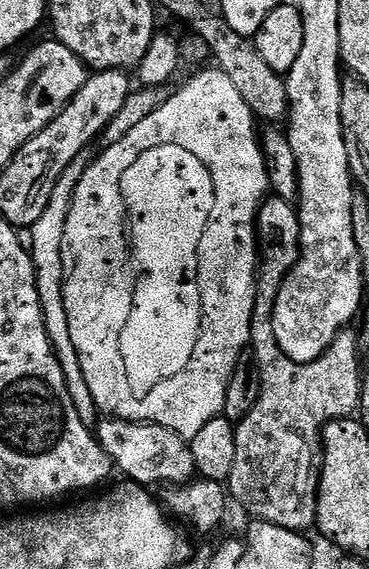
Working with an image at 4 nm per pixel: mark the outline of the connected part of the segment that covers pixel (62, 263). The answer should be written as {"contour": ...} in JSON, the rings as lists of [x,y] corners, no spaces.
{"contour":[[[90,150],[82,151],[77,157],[77,161],[73,161],[73,165],[69,169],[65,169],[56,188],[53,189],[49,208],[46,209],[44,216],[37,221],[37,224],[30,228],[29,235],[31,235],[32,243],[29,245],[34,261],[35,280],[38,283],[38,299],[41,301],[42,313],[45,317],[46,332],[49,333],[50,343],[61,363],[62,372],[65,373],[66,385],[69,387],[69,393],[72,394],[73,405],[80,414],[80,420],[87,429],[94,432],[101,422],[101,412],[93,400],[93,393],[90,392],[85,375],[81,370],[80,357],[77,356],[73,337],[70,336],[68,310],[65,309],[64,303],[64,285],[69,273],[68,214],[71,211],[72,197],[75,195],[76,187],[93,162],[91,154]]]}

